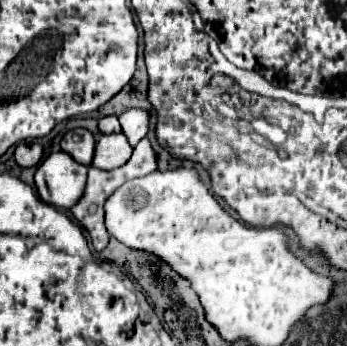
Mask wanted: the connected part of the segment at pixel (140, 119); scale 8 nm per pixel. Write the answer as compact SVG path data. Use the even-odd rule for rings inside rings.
M126 109L120 115L122 133L128 137L128 143L134 147L140 139L146 137L150 123L150 113L146 109Z

